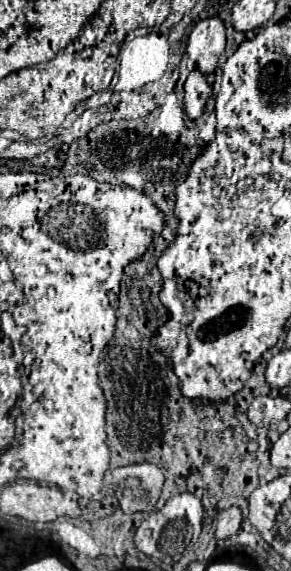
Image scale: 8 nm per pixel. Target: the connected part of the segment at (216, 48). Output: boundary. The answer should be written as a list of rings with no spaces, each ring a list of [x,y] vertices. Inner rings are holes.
[[[206,18],[194,24],[188,38],[186,54],[196,62],[196,68],[202,74],[210,74],[216,68],[218,58],[225,52],[225,48],[226,30],[223,21],[220,18]]]

